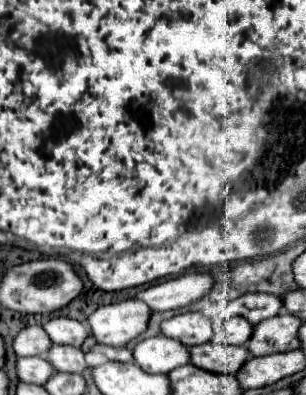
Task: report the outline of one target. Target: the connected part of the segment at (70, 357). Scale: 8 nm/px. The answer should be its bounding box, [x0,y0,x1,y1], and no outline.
[46,344,88,374]

